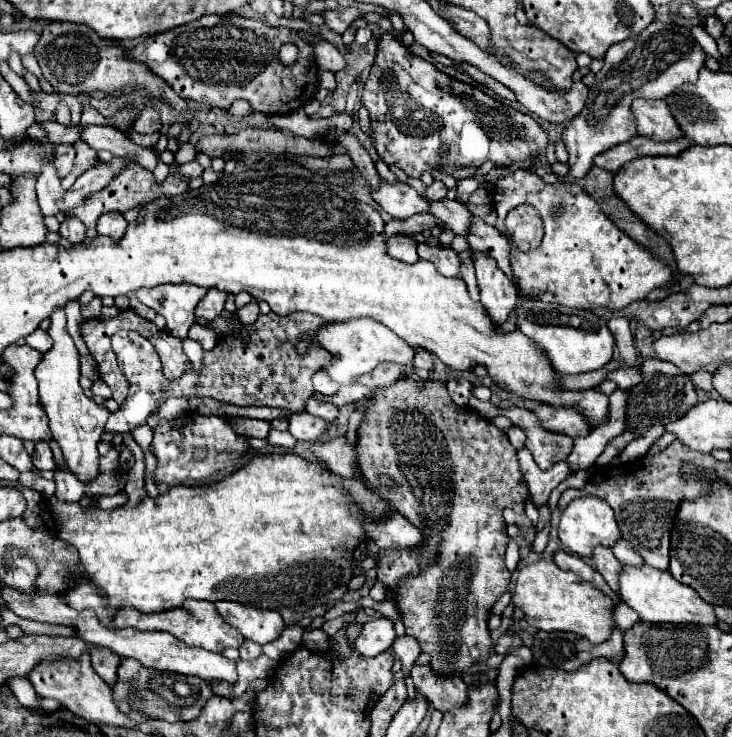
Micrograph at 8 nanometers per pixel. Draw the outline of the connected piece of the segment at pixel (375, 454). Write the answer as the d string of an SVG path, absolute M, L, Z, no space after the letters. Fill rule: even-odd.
M401 377L395 385L387 387L387 389L381 389L381 391L375 391L373 395L367 395L365 399L359 401L359 409L365 411L363 415L363 421L361 425L357 427L357 453L359 453L359 467L361 467L361 473L365 477L365 483L371 491L379 493L379 497L387 499L389 505L399 511L407 521L411 521L415 527L419 527L425 535L429 535L427 543L423 543L421 547L417 549L403 549L403 551L397 551L397 549L387 549L387 551L381 551L379 553L379 573L377 573L377 581L385 583L387 587L395 587L397 581L405 575L411 575L403 587L399 587L393 595L395 595L395 605L399 607L401 611L401 617L403 617L403 623L407 627L407 635L413 635L419 639L419 645L423 649L423 653L429 653L431 655L431 669L437 673L437 675L459 675L467 669L471 669L477 661L485 661L491 653L491 637L489 637L489 629L487 629L487 617L491 613L491 607L493 603L507 591L509 583L511 583L511 573L507 571L505 567L505 549L507 549L507 543L509 543L509 535L507 535L507 523L503 521L503 509L511 505L513 511L523 511L523 503L525 503L525 497L527 497L527 487L521 485L521 471L519 471L519 461L517 461L517 451L515 447L509 443L505 431L497 429L491 421L487 421L485 417L481 417L479 413L475 413L473 409L469 407L459 407L453 403L453 399L449 397L447 393L447 387L445 387L445 381L437 381L437 383L431 383L429 387L423 387L419 389L417 383L409 377ZM381 469L391 469L389 475L391 479L397 483L395 489L385 489L385 493L381 495ZM429 563L431 567L423 569L421 571L421 565Z

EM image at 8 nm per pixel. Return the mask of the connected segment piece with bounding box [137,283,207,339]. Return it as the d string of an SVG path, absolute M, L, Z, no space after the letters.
M179 283L179 285L159 285L153 289L139 289L137 299L155 309L167 321L167 331L179 339L187 337L191 323L195 323L195 307L205 297L207 289Z

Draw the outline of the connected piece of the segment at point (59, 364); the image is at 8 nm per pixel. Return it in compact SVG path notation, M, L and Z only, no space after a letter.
M57 309L51 315L51 329L49 335L53 337L53 347L43 355L41 363L35 369L35 377L39 381L39 397L43 409L49 417L49 427L53 439L59 443L67 469L83 483L93 481L99 475L99 453L97 443L103 433L103 425L107 423L109 411L87 399L83 389L79 387L79 351L65 329L65 311Z

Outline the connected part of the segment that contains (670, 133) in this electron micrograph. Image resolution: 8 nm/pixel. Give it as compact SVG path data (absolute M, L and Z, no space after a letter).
M637 99L633 103L633 113L637 119L637 133L651 137L655 141L669 141L683 137L679 125L671 117L667 103L663 99Z

